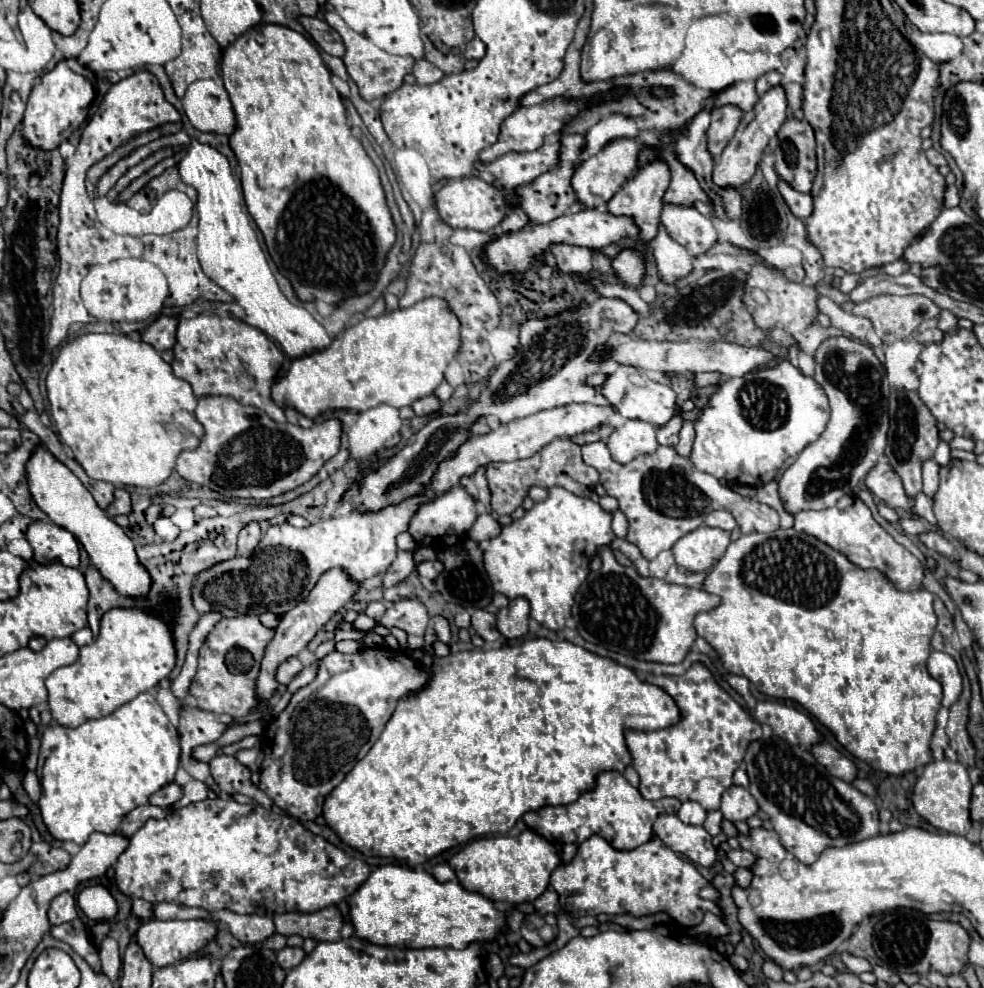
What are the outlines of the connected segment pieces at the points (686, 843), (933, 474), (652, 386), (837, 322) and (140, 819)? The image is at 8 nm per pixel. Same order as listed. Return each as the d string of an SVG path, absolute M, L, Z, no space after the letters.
M660 814L654 822L654 834L674 852L684 854L688 860L700 866L712 866L716 862L716 850L712 836L702 826L690 826L676 818L676 814Z
M926 460L922 466L922 478L924 478L924 494L928 498L934 498L938 492L938 464L934 460Z
M620 366L616 372L608 374L606 382L600 386L600 394L624 416L650 422L654 426L664 426L676 410L676 394L670 386L658 384L650 380L644 372L636 370L634 366Z
M818 296L816 304L818 304L818 310L830 318L830 322L832 322L834 328L838 328L838 330L842 330L846 334L852 334L854 338L858 338L862 342L866 340L866 332L870 330L870 320L866 320L862 316L854 316L854 314L844 312L828 296Z
M144 804L134 808L134 812L130 812L130 816L126 816L126 820L122 822L120 834L124 834L126 838L130 838L136 830L140 830L150 818L164 818L166 810L160 806L152 806L152 804Z

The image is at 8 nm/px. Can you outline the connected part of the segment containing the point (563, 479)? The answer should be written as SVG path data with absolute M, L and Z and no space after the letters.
M556 438L548 446L544 446L540 452L536 452L532 458L488 464L486 478L492 492L492 510L496 514L512 514L522 504L522 500L526 498L532 486L542 486L542 488L560 486L576 496L590 498L598 484L598 470L584 464L578 444L574 444L570 438Z

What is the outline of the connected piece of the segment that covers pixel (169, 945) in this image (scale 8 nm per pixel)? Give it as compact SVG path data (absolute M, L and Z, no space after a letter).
M148 920L144 922L136 932L136 942L142 948L146 960L154 968L170 966L178 960L188 958L196 950L200 950L206 942L210 942L216 936L216 926L206 924L206 920Z

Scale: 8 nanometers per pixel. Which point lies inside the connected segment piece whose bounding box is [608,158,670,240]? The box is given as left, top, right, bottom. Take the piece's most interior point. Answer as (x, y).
(641, 197)

